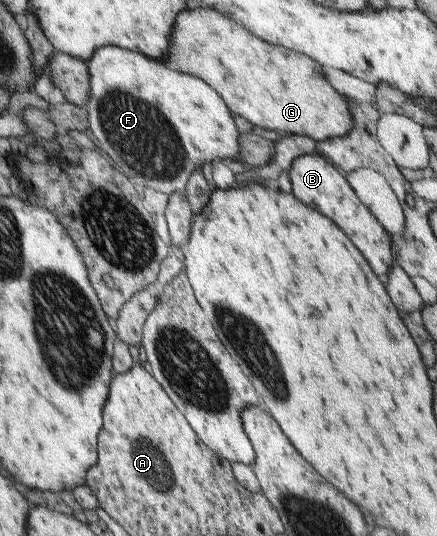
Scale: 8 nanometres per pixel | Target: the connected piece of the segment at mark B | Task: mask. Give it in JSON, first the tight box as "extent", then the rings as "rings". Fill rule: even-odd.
{"extent":[288,154,393,275],"rings":[[[303,154],[293,161],[288,170],[288,176],[292,185],[291,193],[301,200],[301,203],[309,203],[309,207],[317,207],[317,211],[333,219],[333,223],[341,227],[345,235],[349,235],[349,239],[353,239],[353,243],[361,247],[361,251],[365,251],[365,259],[373,263],[373,271],[377,271],[377,275],[388,273],[393,265],[390,235],[387,235],[379,221],[355,196],[353,189],[333,163],[317,154]]]}

